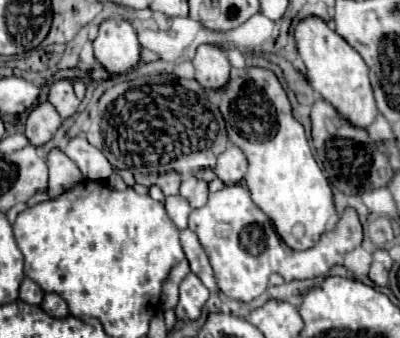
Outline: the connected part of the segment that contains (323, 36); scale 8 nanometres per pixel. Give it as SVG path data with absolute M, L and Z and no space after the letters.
M307 18L295 28L299 56L307 66L309 84L333 104L337 114L355 128L369 128L377 118L375 96L369 84L369 70L363 58L321 18Z

